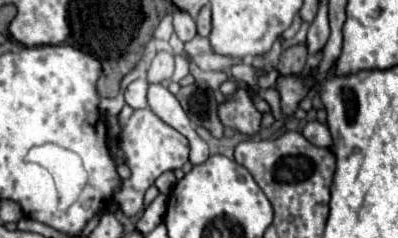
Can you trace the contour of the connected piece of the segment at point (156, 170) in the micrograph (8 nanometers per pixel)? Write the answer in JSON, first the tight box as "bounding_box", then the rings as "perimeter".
{"bounding_box":[112,108,190,216],"perimeter":[[[150,108],[134,110],[134,114],[124,122],[120,132],[120,148],[124,150],[126,164],[130,168],[130,178],[120,182],[120,188],[112,194],[112,202],[124,212],[124,216],[136,216],[144,210],[144,194],[156,182],[156,178],[168,170],[178,170],[188,162],[190,144],[186,136],[162,122]]]}

